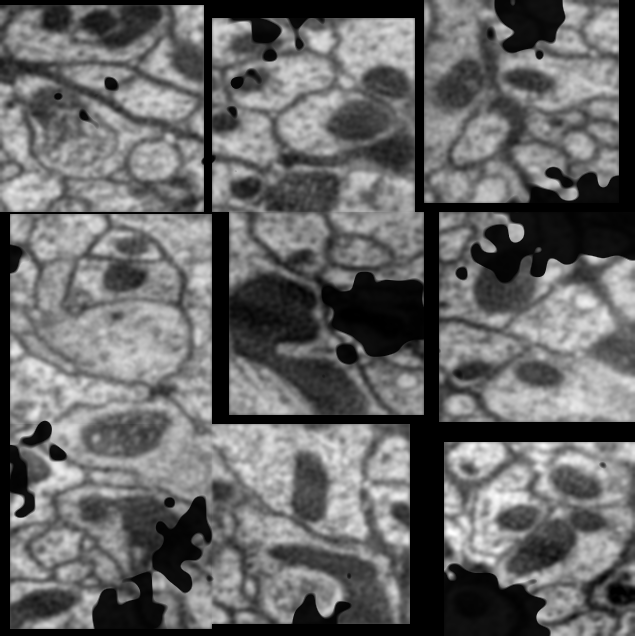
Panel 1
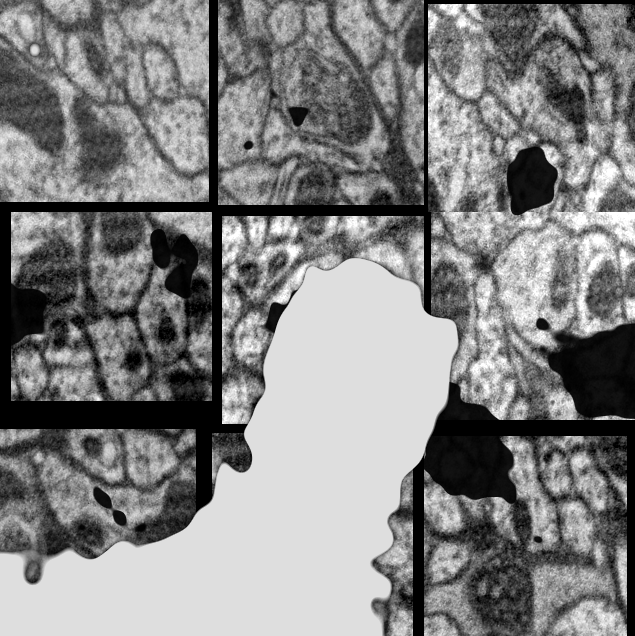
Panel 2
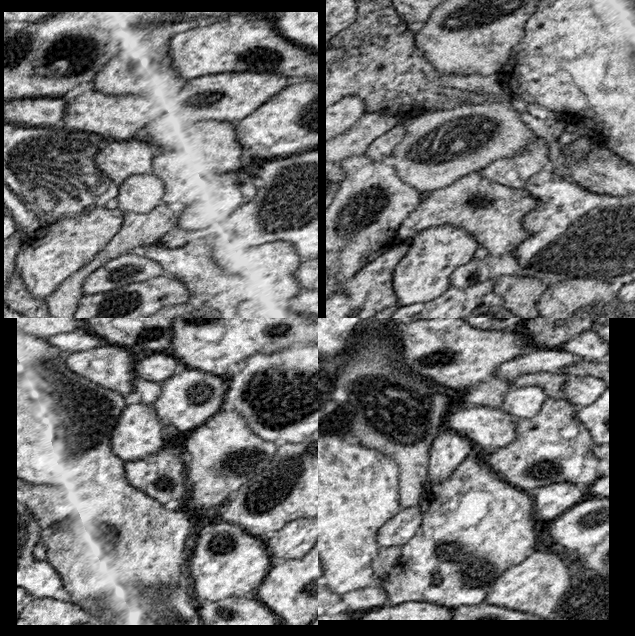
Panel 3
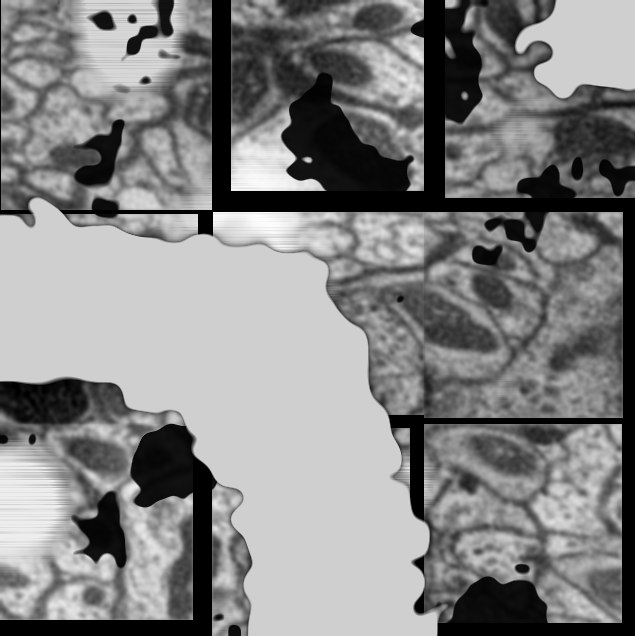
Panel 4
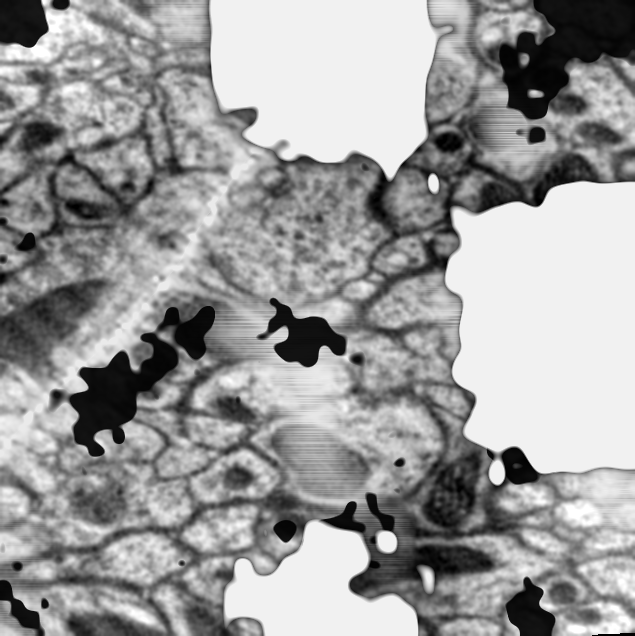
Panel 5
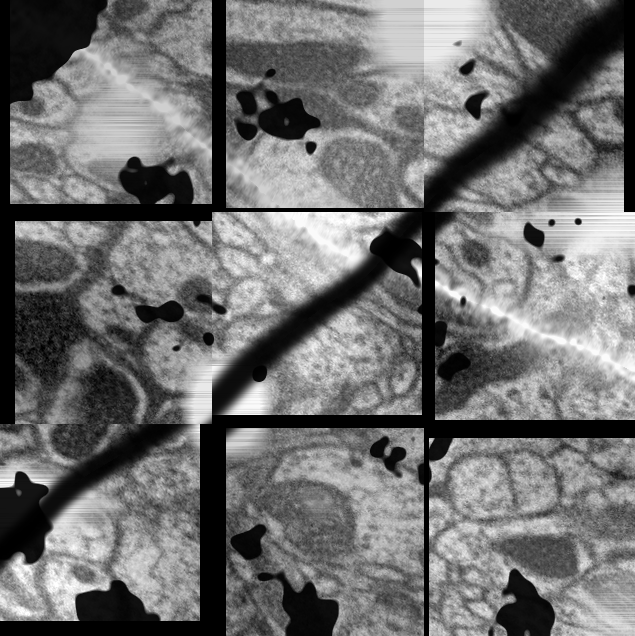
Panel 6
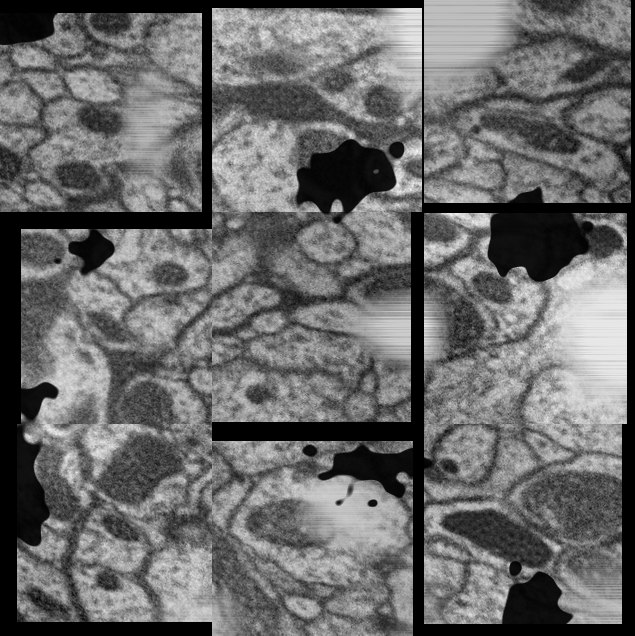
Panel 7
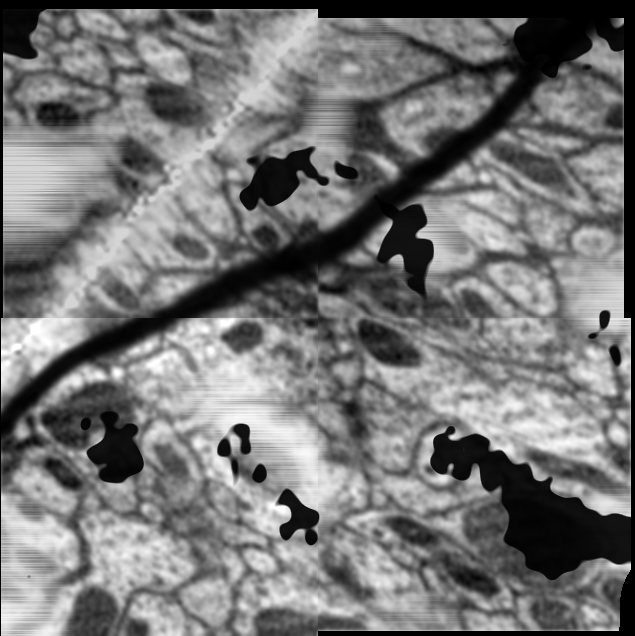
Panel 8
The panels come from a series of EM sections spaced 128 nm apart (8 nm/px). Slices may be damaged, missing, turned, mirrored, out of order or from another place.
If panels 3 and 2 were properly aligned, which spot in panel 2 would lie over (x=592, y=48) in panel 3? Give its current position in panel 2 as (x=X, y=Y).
(x=60, y=156)

